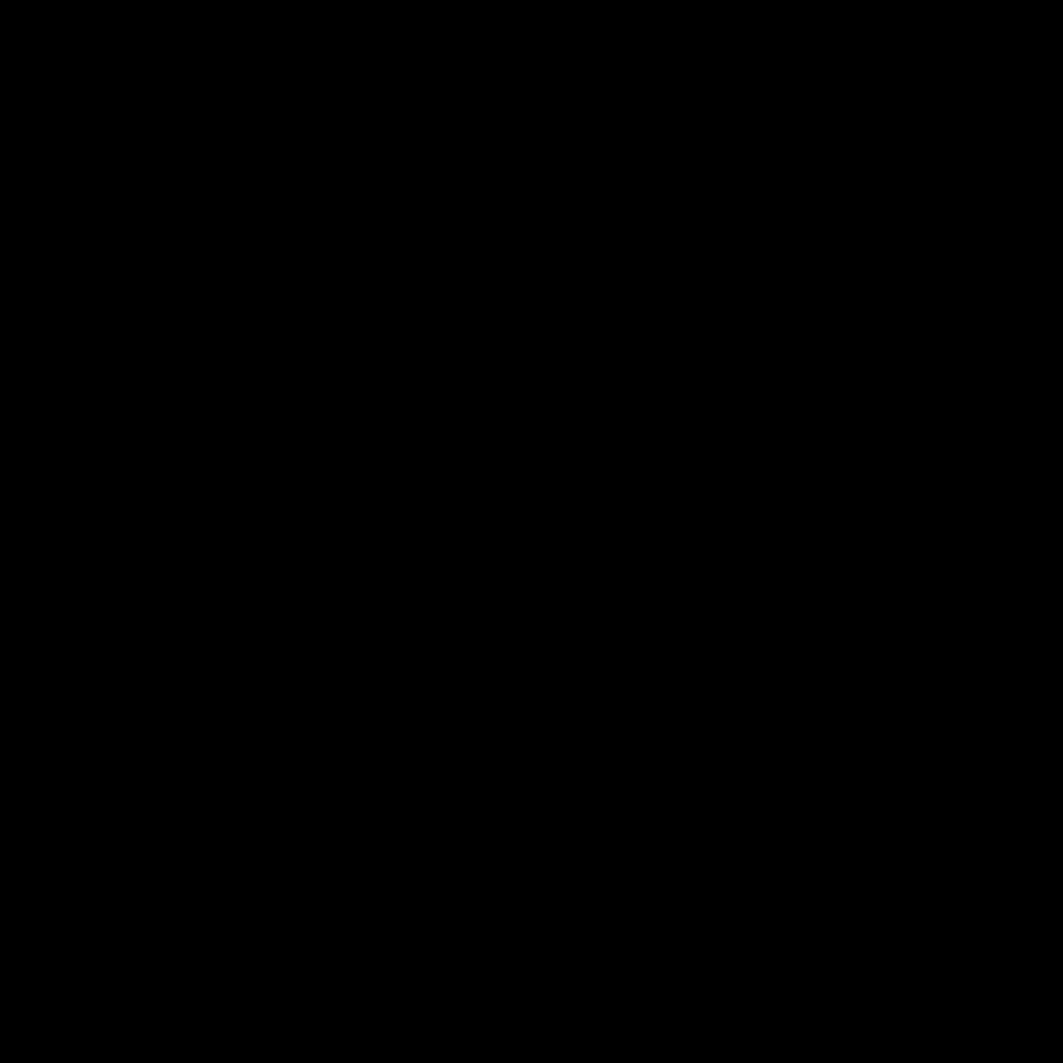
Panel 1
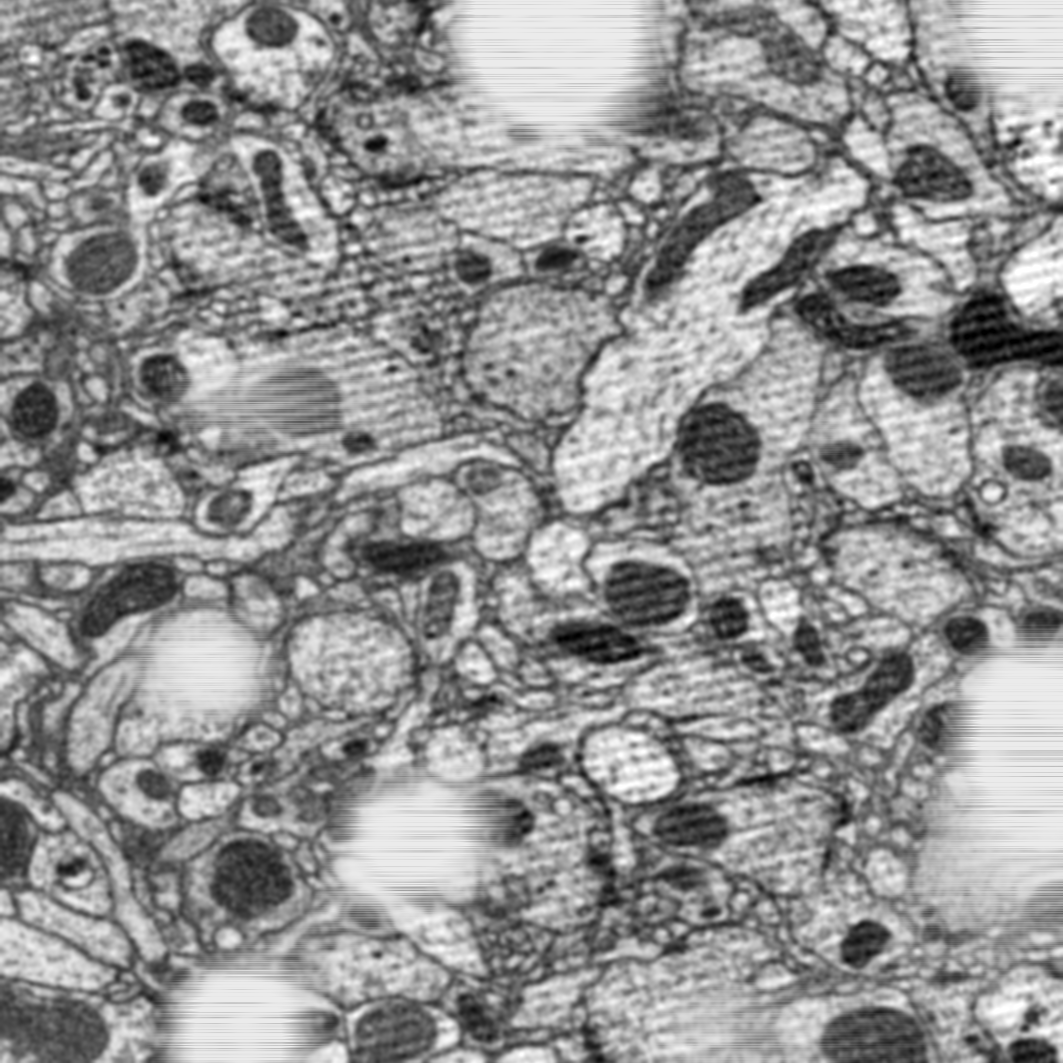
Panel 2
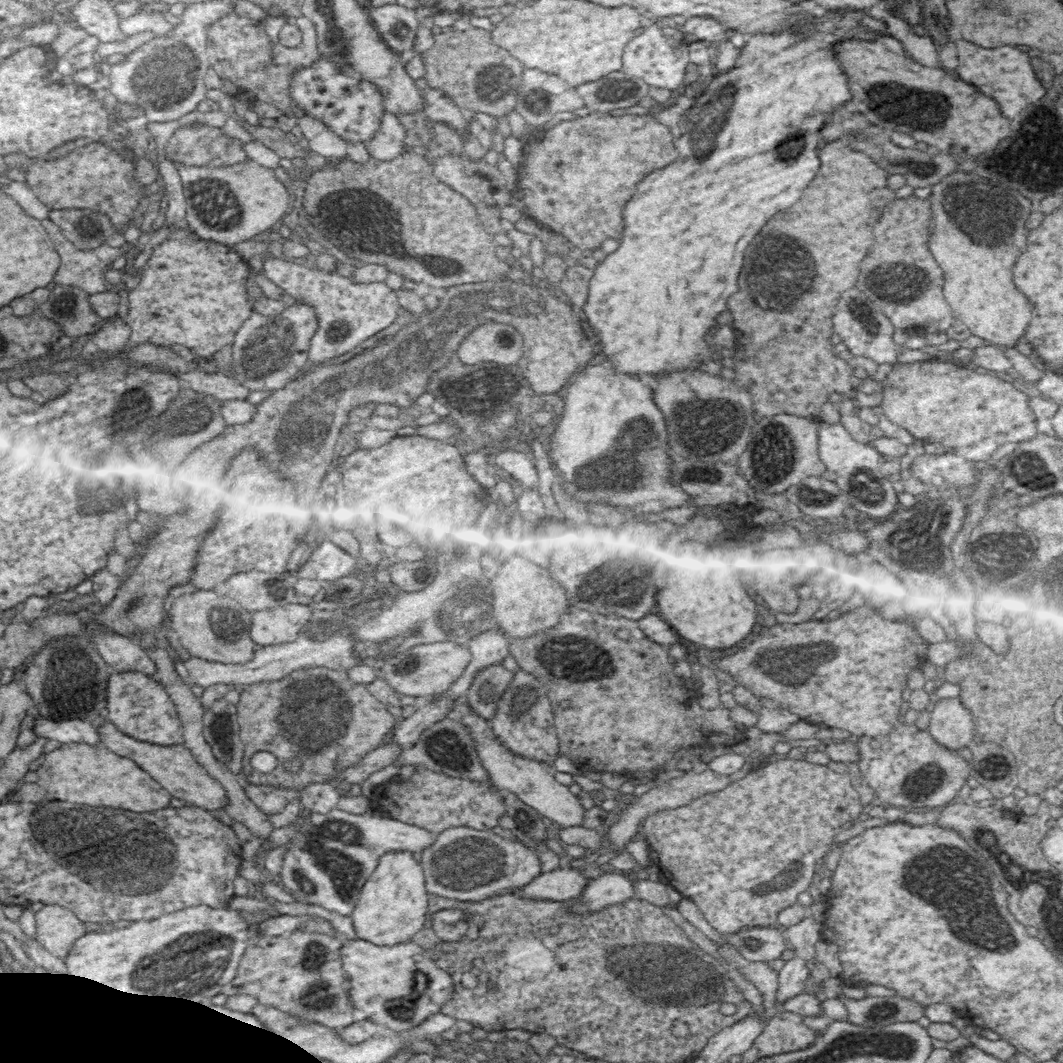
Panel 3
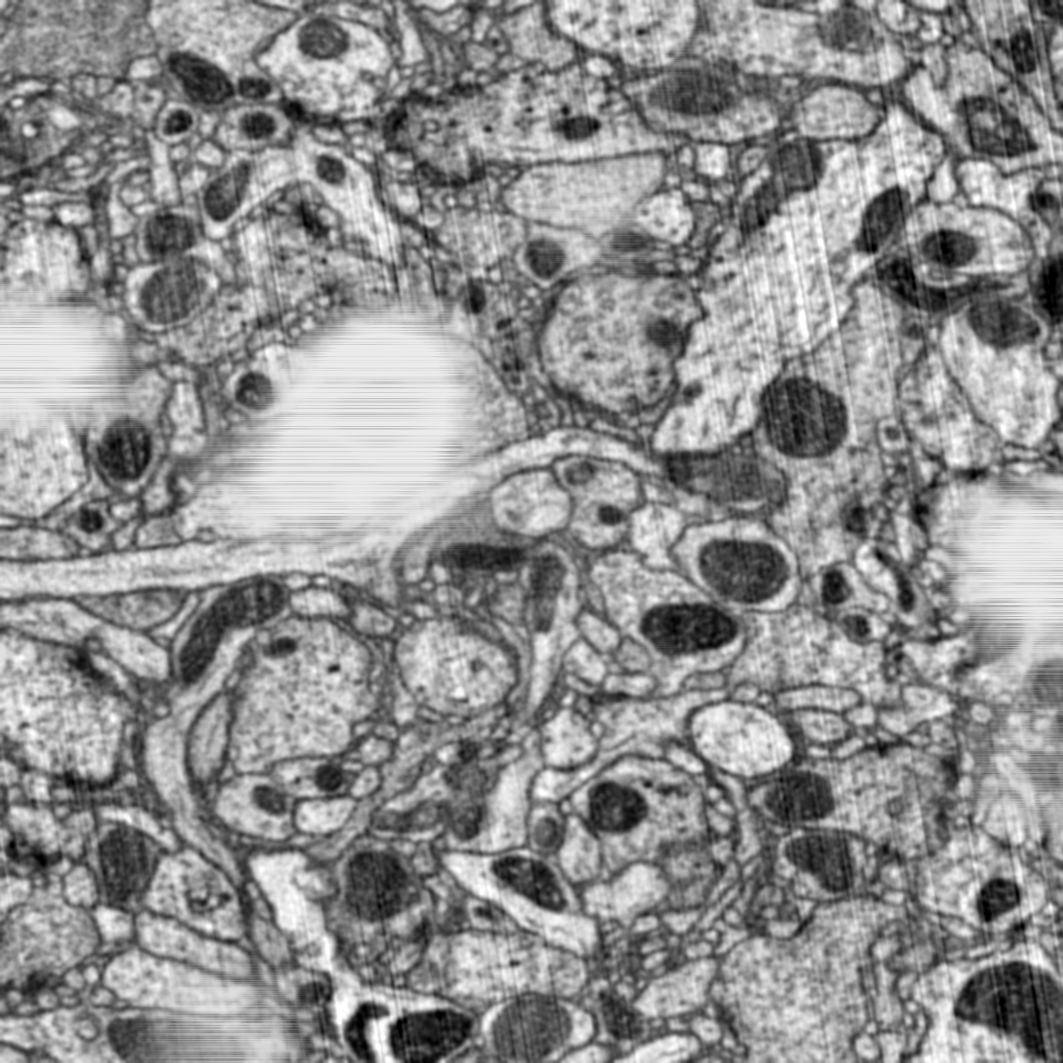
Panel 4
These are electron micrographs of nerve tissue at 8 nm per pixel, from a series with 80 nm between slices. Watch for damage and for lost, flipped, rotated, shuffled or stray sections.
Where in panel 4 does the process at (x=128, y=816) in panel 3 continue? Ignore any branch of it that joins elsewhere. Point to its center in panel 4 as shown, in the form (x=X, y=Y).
(x=159, y=1062)

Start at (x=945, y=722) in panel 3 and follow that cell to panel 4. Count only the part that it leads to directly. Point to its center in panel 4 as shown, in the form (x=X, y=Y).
(x=1006, y=821)

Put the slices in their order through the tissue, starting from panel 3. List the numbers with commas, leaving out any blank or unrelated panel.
3, 2, 4

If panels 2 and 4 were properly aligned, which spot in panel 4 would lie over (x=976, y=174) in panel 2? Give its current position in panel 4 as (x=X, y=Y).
(x=1043, y=127)

